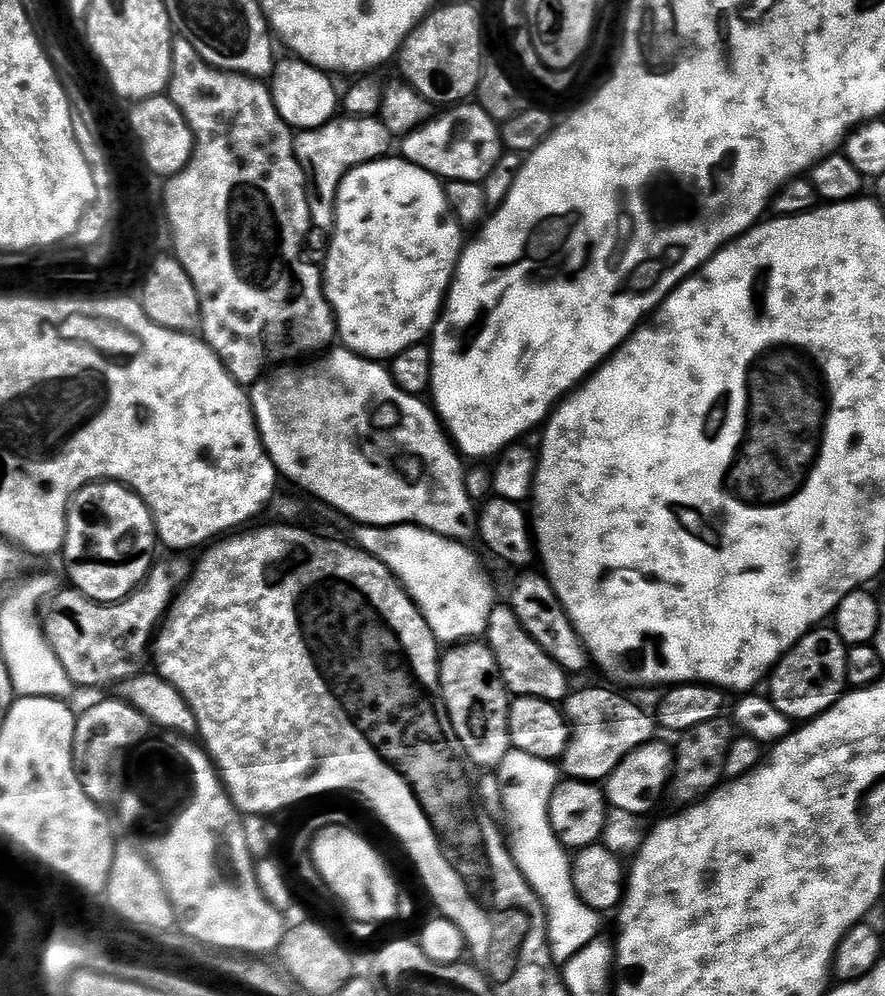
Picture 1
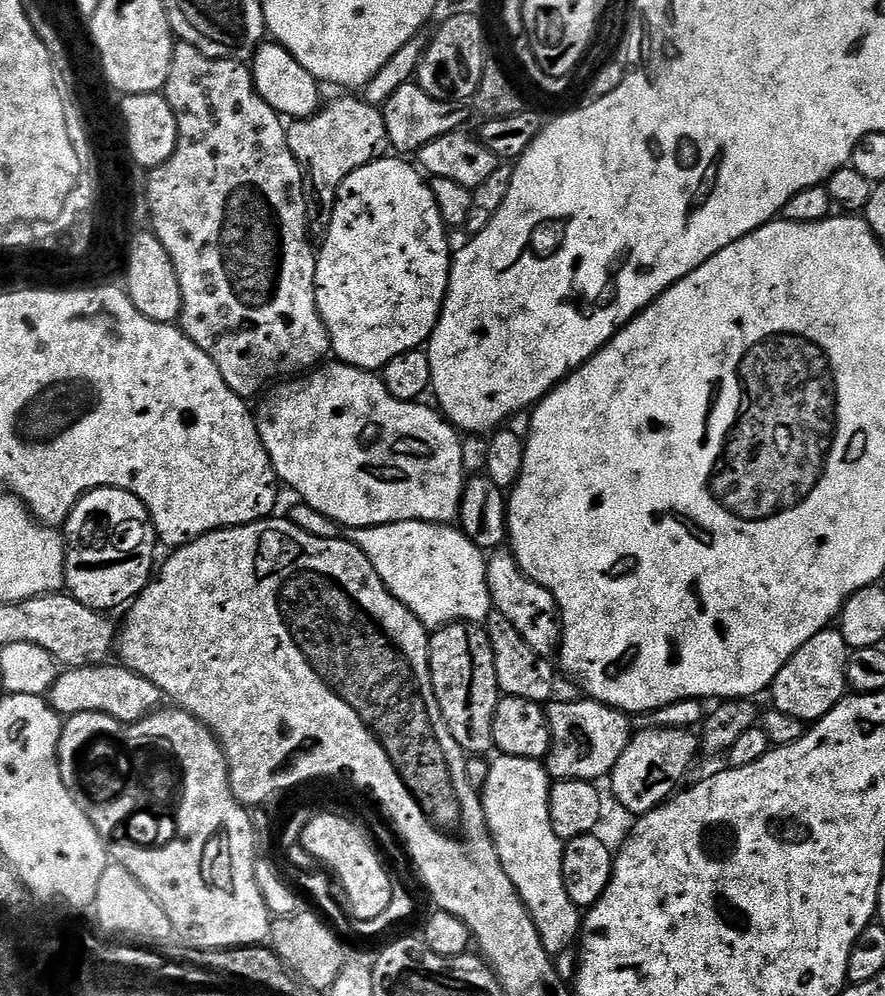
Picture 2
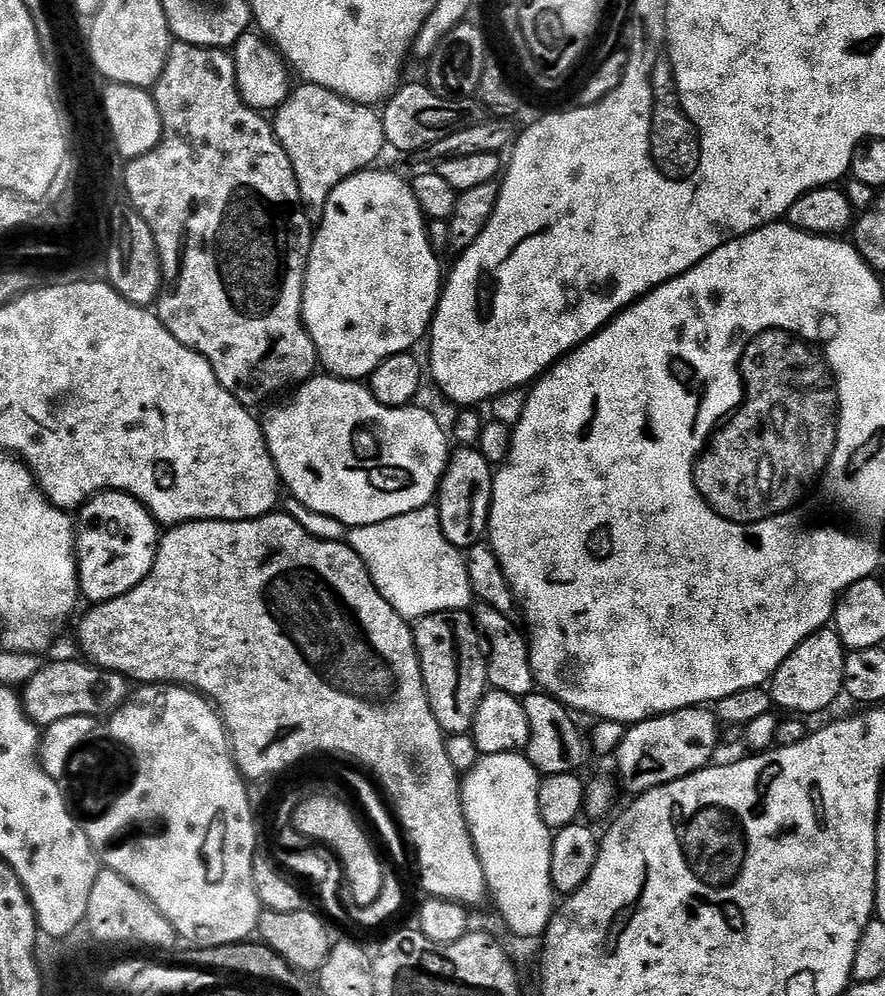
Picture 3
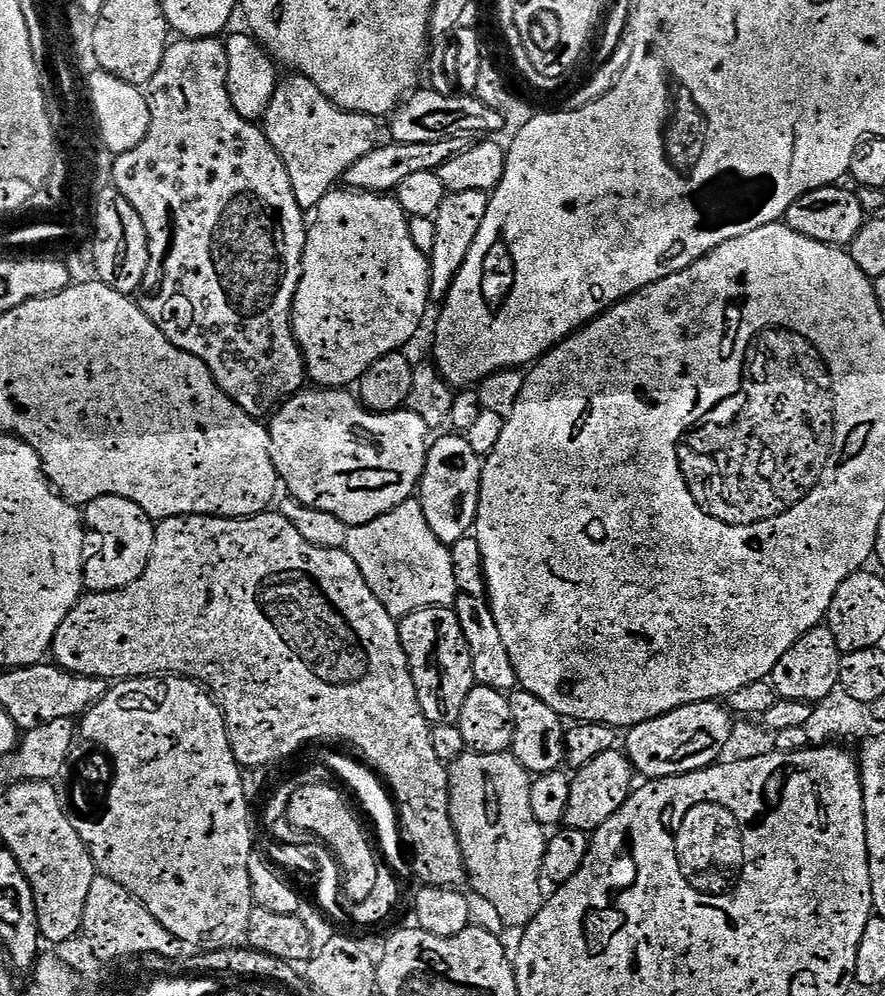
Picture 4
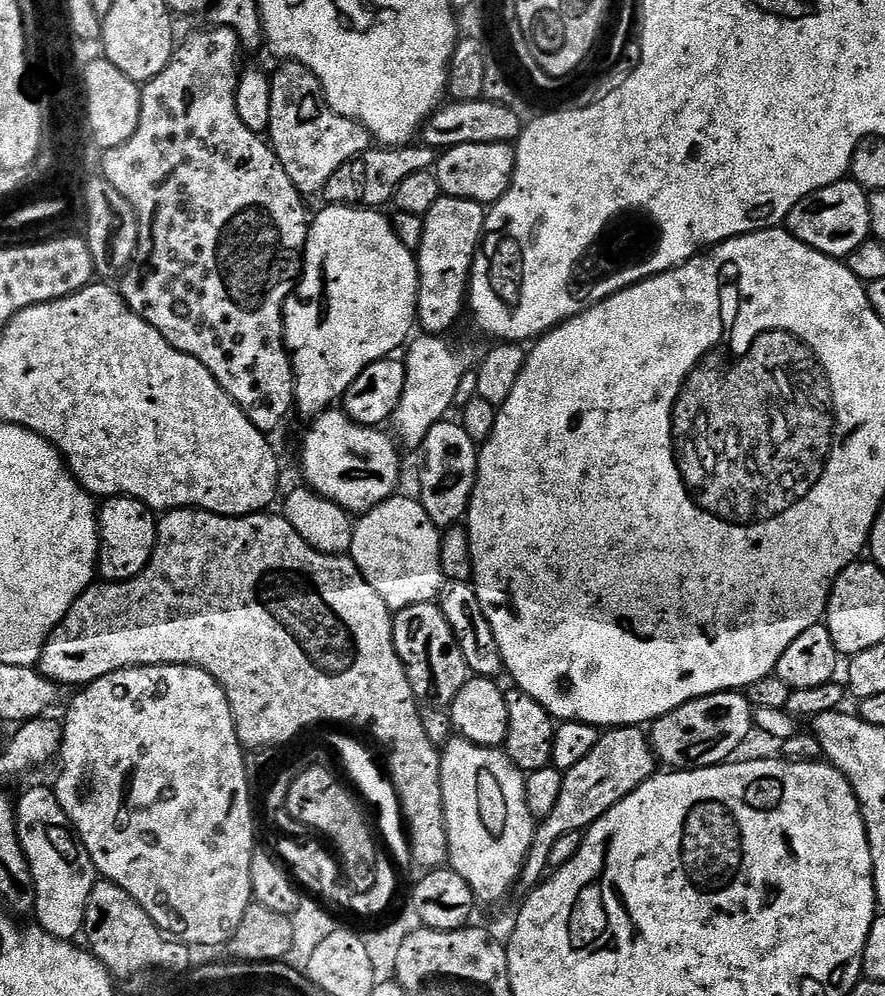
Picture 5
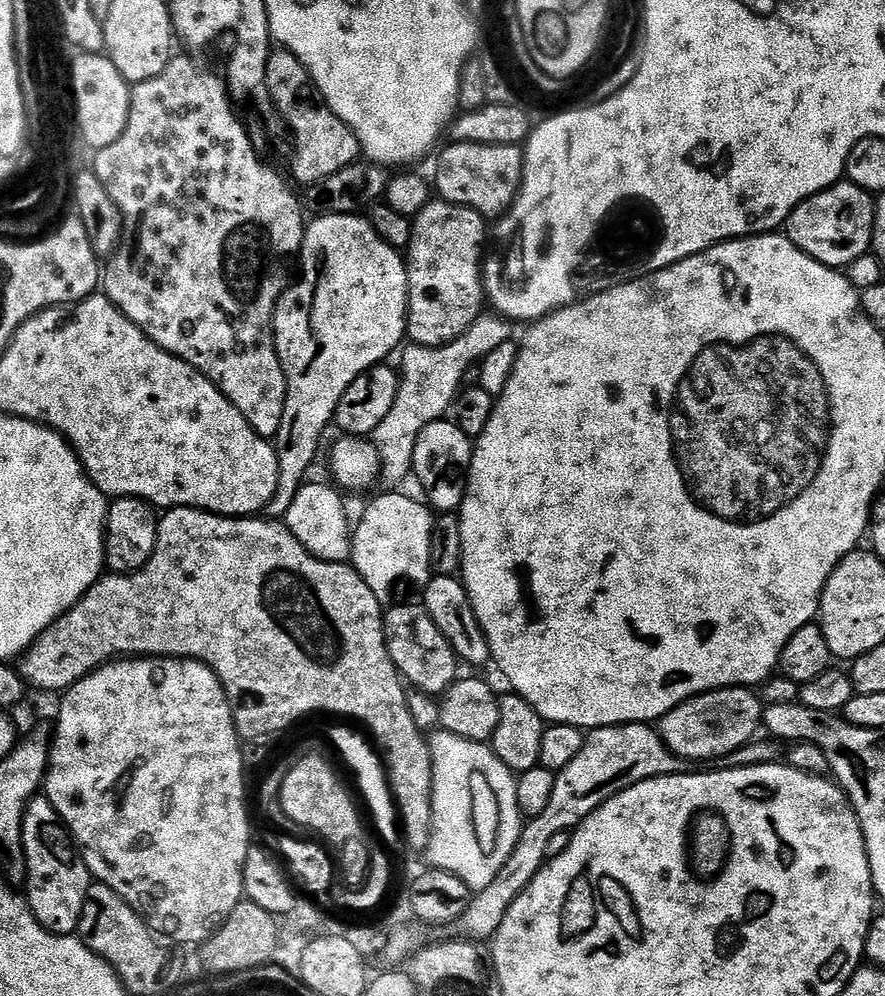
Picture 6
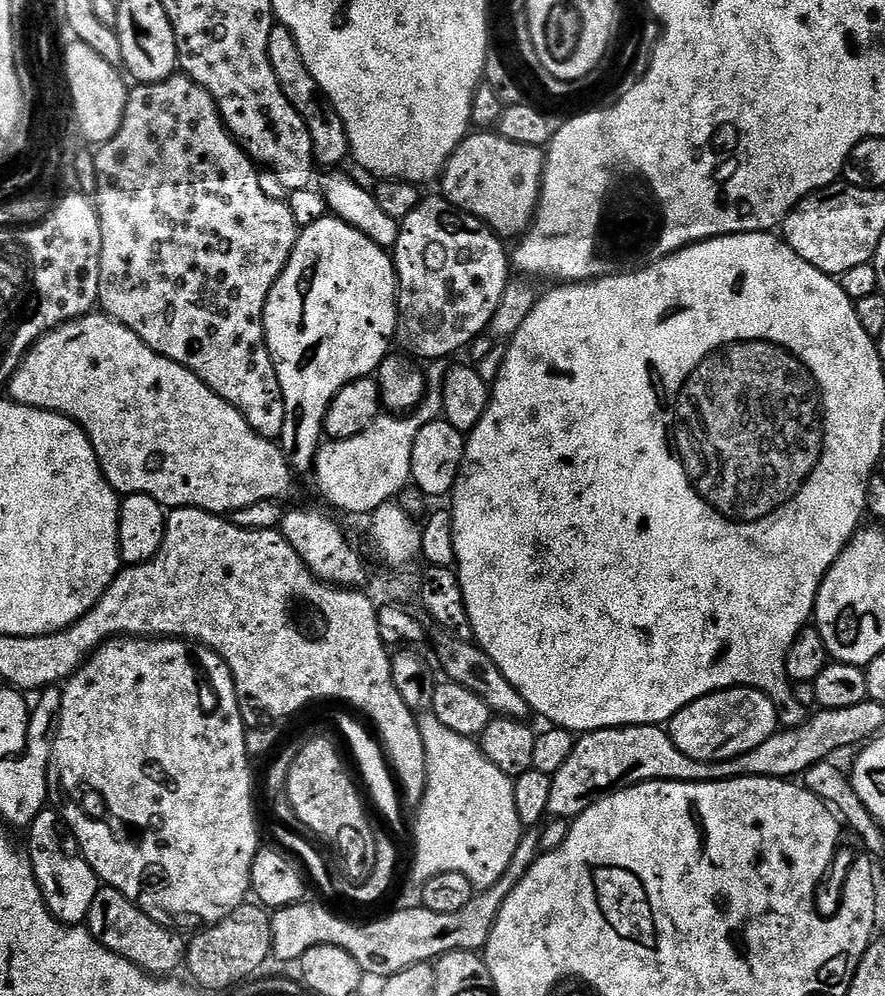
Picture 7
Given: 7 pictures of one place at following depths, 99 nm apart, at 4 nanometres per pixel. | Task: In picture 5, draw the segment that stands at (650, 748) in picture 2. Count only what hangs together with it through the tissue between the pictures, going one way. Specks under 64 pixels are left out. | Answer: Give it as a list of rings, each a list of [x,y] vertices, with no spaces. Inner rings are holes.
[[[743,691],[715,692],[697,700],[678,706],[673,712],[668,712],[655,721],[650,728],[652,751],[661,765],[672,770],[687,770],[689,768],[713,768],[716,764],[731,761],[740,751],[740,743],[749,739],[752,732],[752,714],[754,708],[749,703]]]

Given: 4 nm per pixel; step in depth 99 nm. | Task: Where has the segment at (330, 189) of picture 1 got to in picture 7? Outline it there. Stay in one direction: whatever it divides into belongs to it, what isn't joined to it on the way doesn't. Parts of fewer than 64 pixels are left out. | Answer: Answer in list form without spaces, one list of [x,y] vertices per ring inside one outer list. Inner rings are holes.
[[[273,26],[270,30],[270,40],[268,42],[268,57],[270,66],[274,70],[274,78],[278,78],[278,86],[282,94],[294,106],[306,126],[306,130],[312,139],[312,155],[315,163],[320,164],[340,164],[350,156],[348,147],[348,136],[344,130],[344,124],[326,103],[320,88],[314,82],[310,70],[306,70],[306,62],[302,62],[302,54],[298,54],[298,42],[294,42],[294,34],[289,28],[283,26]]]

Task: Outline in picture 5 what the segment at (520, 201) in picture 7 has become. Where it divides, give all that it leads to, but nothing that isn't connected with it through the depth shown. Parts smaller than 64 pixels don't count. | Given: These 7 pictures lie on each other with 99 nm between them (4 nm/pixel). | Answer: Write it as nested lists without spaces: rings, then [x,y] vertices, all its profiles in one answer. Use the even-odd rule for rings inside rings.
[[[459,144],[439,153],[434,171],[443,195],[473,200],[491,206],[501,200],[512,185],[516,169],[516,150],[512,144]]]

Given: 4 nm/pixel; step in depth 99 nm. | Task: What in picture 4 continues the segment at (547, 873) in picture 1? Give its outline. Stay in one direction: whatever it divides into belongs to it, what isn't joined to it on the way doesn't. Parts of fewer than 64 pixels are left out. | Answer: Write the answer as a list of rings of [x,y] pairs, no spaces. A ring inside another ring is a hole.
[[[465,751],[457,757],[450,768],[450,791],[452,793],[452,825],[464,855],[467,879],[472,888],[500,915],[508,928],[522,930],[538,914],[544,904],[545,893],[540,893],[546,832],[530,810],[530,773],[508,752],[482,754]]]

